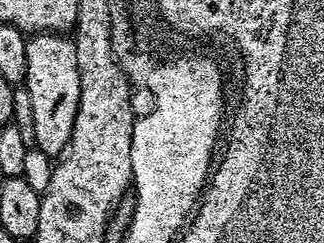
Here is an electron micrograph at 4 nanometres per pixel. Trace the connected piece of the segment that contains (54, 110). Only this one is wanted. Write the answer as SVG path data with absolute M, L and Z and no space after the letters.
M39 32L26 41L28 73L24 89L28 91L30 115L32 117L32 131L36 141L35 146L45 151L52 151L56 145L56 135L68 137L74 131L74 121L78 112L74 107L79 107L82 85L79 75L79 61L73 40L64 33Z

